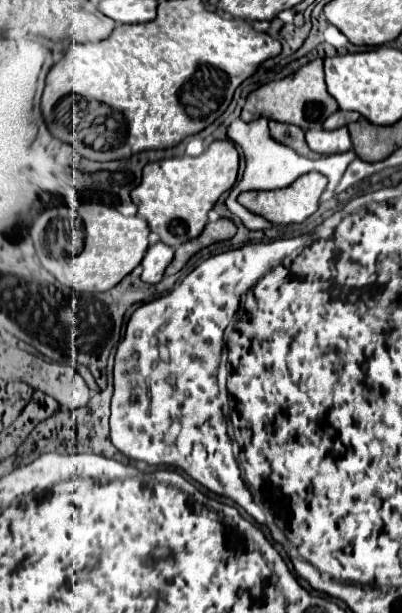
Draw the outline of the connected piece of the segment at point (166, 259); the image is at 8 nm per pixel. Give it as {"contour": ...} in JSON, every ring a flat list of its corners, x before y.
{"contour":[[157,241,155,245,151,245,141,261,143,265,143,273,141,273,141,279,145,283,159,283,163,273,165,273,165,267,171,263,173,259,173,249,161,241]]}

